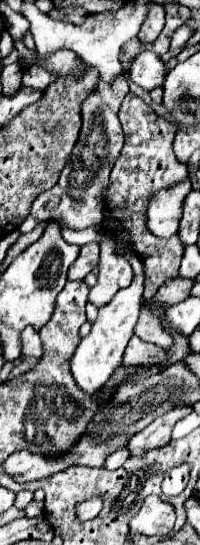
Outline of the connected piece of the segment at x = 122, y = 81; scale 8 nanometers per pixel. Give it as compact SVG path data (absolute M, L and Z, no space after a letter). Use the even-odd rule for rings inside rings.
M121 74L113 82L99 80L95 90L83 100L85 102L81 104L83 126L79 132L79 140L71 150L71 158L65 164L57 186L37 196L37 200L33 202L29 218L19 226L23 234L31 232L37 226L37 218L39 220L55 218L55 220L61 220L65 228L73 228L73 230L83 230L101 222L101 214L103 214L101 192L105 184L109 184L109 172L123 148L123 130L121 130L117 112L127 92L129 92L129 84L127 84L127 78Z

